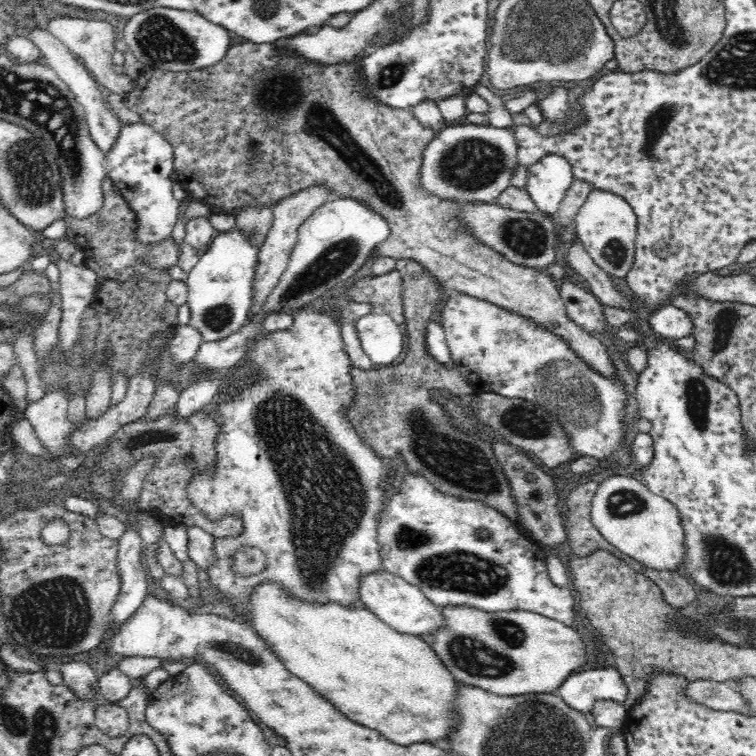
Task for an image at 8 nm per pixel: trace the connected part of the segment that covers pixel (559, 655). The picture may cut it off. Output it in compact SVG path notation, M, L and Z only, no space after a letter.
M460 604L460 606L440 606L440 613L444 617L444 626L432 632L430 647L457 682L480 687L494 695L519 696L556 692L564 680L576 673L576 670L586 662L586 646L576 629L535 612L528 610L486 612Z

